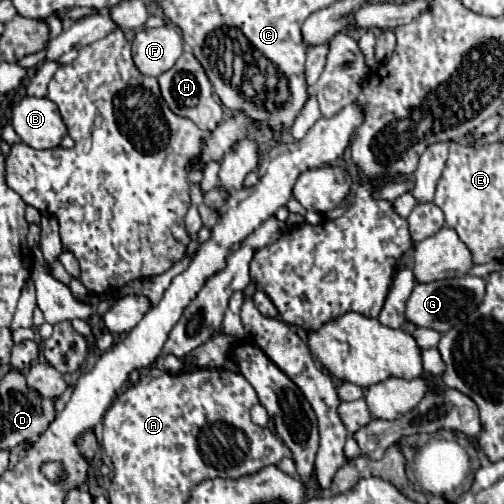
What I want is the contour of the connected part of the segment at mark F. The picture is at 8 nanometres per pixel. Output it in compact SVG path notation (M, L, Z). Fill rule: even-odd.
M175 26L137 32L133 40L133 62L145 76L159 76L173 68L183 52L183 38Z

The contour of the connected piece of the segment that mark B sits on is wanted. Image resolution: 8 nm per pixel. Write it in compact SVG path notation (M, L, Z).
M25 96L13 106L11 122L19 138L37 150L59 146L67 132L57 104L49 98Z

